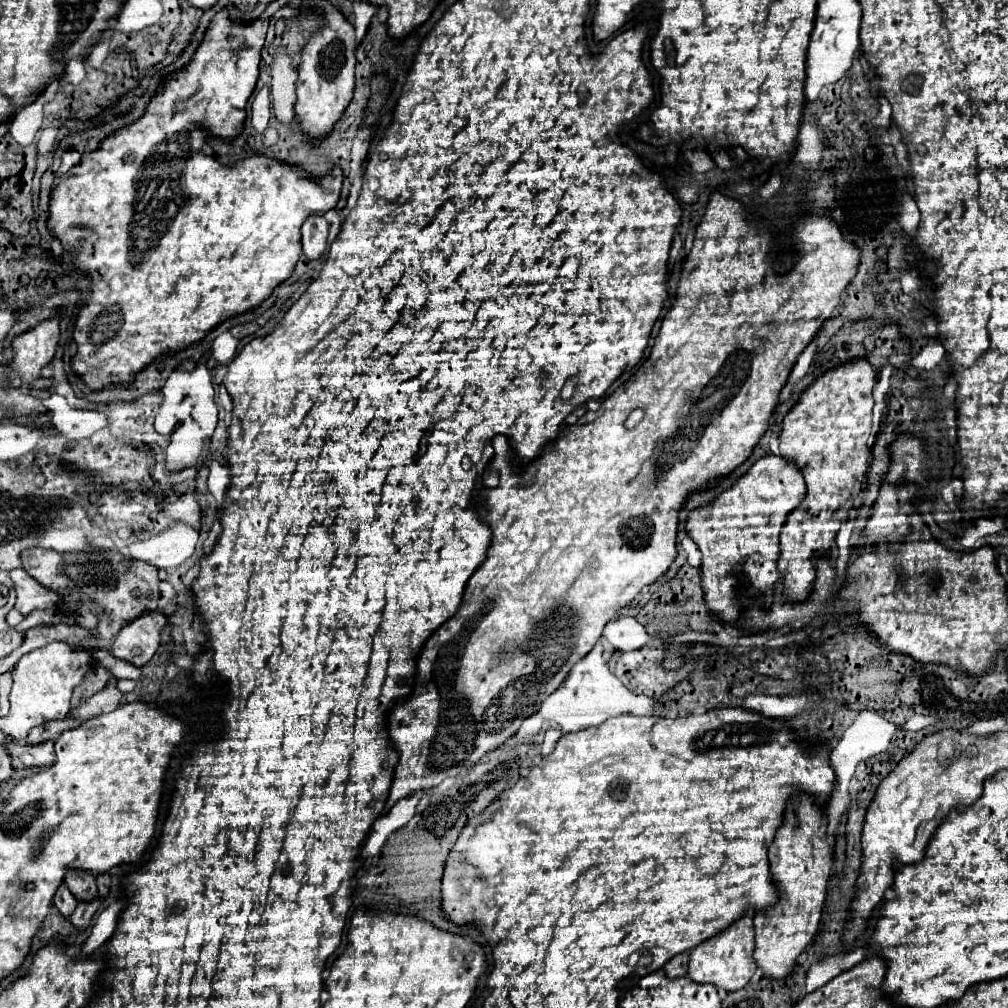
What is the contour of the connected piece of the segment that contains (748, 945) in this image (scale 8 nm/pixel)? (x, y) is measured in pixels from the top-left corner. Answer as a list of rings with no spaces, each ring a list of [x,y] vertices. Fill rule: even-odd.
[[[745,914],[737,922],[733,922],[727,930],[721,930],[717,936],[709,938],[707,942],[695,946],[689,954],[689,978],[699,984],[713,984],[715,988],[723,988],[727,992],[743,988],[751,976],[755,974],[757,966],[753,962],[753,918]]]

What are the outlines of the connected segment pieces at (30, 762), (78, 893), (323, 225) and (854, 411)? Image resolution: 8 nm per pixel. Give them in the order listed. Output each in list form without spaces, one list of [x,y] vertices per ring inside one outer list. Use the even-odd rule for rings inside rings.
[[[11,740],[7,744],[9,754],[13,758],[13,768],[23,770],[23,768],[47,768],[51,766],[51,762],[55,760],[55,752],[53,752],[53,740],[37,744],[37,746],[29,746],[29,744],[21,744]]]
[[[69,868],[65,874],[65,884],[69,886],[69,890],[77,900],[93,900],[97,896],[95,876],[89,874],[87,870]]]
[[[311,214],[303,226],[301,226],[301,234],[303,234],[303,254],[311,260],[319,258],[323,254],[323,250],[327,248],[327,230],[329,224],[323,216],[319,214]]]
[[[853,358],[819,374],[783,418],[779,450],[785,458],[791,458],[807,478],[807,496],[787,516],[781,530],[781,556],[777,562],[783,582],[787,582],[787,590],[791,590],[791,598],[805,598],[807,590],[811,590],[811,582],[815,580],[811,554],[815,550],[833,548],[839,522],[847,518],[847,510],[855,506],[855,498],[865,480],[871,456],[867,438],[871,434],[873,380],[875,368],[867,358]]]

